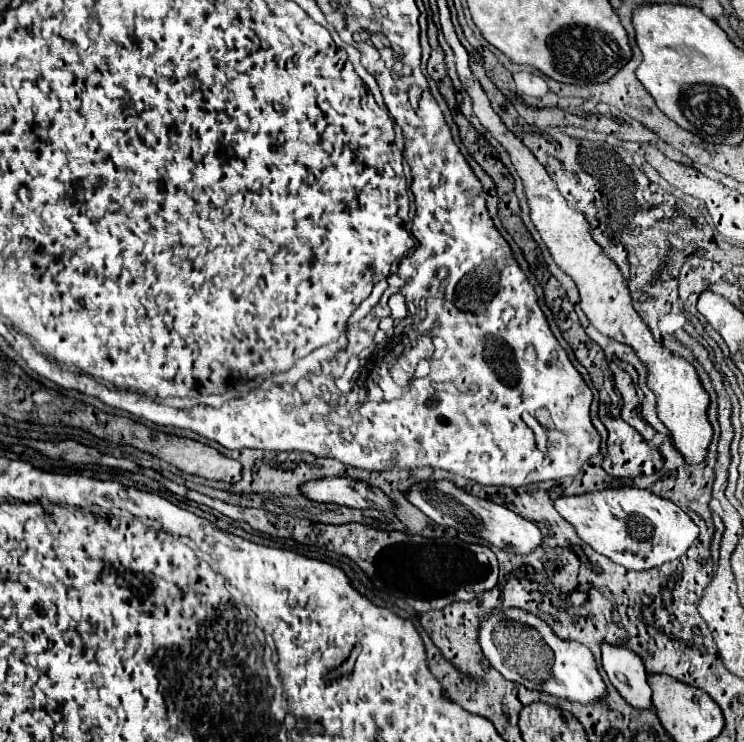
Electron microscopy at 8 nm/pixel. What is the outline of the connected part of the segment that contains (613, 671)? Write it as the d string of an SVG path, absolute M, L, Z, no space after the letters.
M603 645L603 669L609 675L611 685L631 707L639 711L653 709L651 687L643 661L633 651L625 647Z

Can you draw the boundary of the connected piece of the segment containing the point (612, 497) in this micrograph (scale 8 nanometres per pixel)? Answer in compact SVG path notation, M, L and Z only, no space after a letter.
M605 489L587 495L559 497L553 505L587 545L631 571L645 571L675 561L683 557L699 537L699 527L685 511L681 511L673 501L661 499L647 489Z

